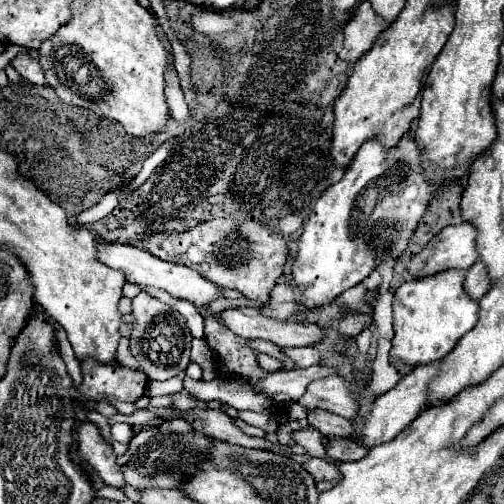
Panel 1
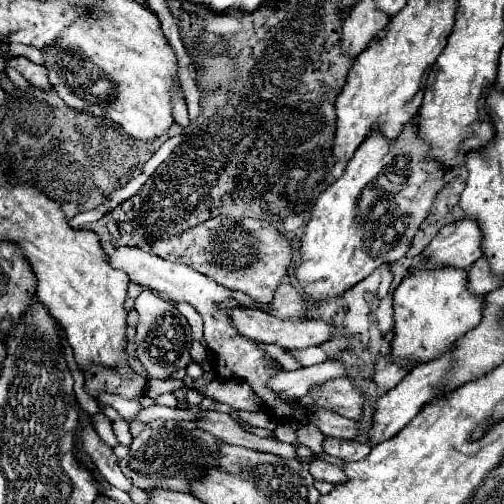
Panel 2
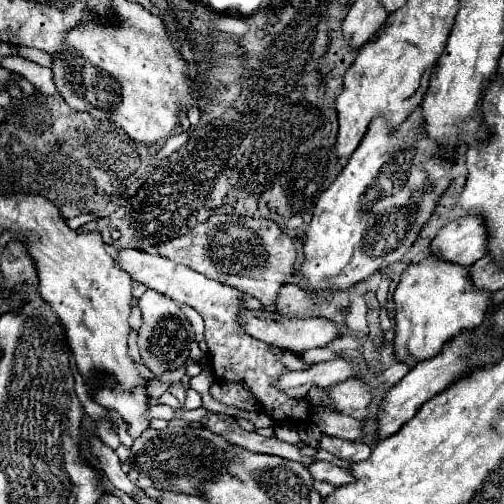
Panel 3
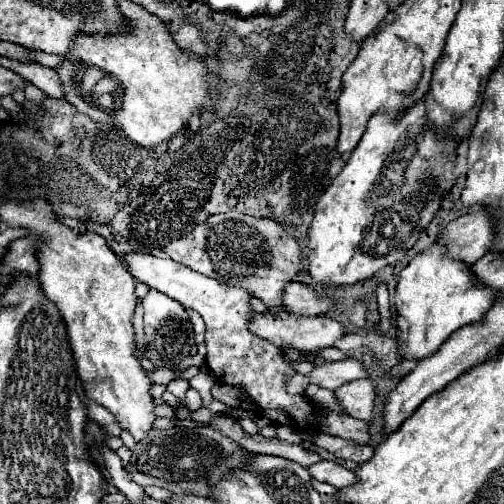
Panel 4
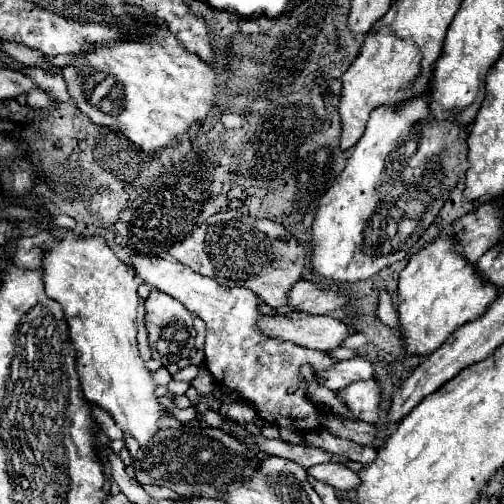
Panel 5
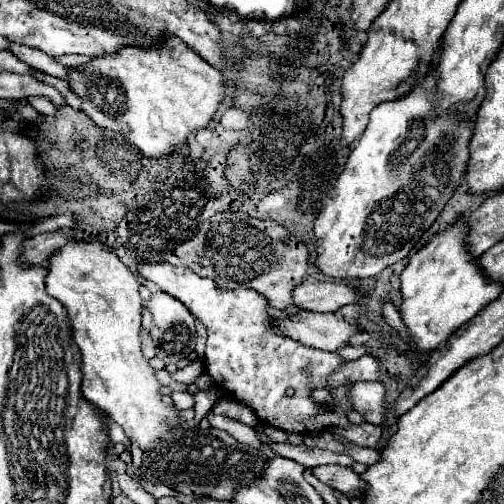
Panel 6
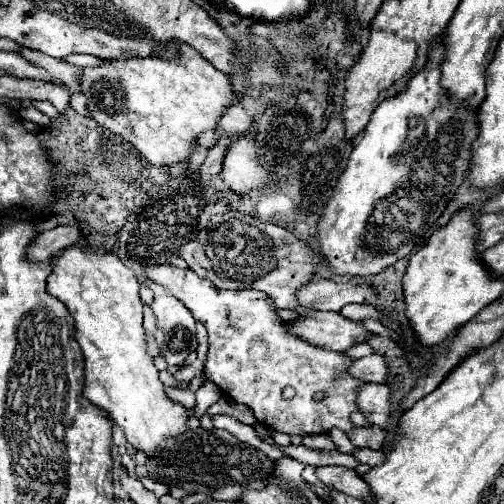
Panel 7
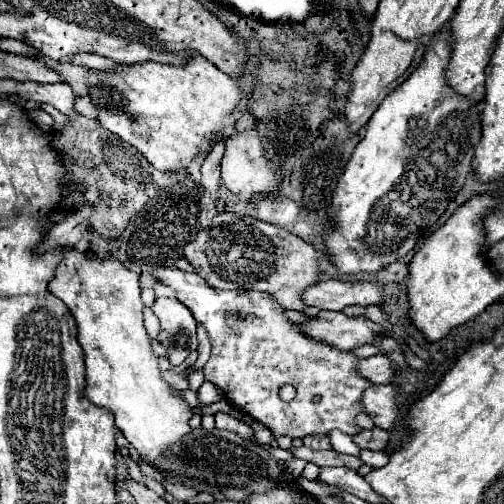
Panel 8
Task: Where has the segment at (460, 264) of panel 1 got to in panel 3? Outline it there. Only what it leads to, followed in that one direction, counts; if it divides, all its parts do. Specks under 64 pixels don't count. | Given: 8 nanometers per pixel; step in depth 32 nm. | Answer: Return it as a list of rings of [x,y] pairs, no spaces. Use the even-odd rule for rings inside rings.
[[[468,214],[446,224],[432,240],[430,250],[438,252],[444,260],[472,266],[488,252],[488,238],[484,218],[480,214]]]

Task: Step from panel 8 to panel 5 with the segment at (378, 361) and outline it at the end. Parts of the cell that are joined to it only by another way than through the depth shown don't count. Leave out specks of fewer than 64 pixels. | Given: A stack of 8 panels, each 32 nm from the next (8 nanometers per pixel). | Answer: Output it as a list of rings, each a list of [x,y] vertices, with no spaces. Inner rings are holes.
[[[366,356],[344,360],[344,362],[336,364],[336,368],[332,368],[332,372],[328,372],[328,376],[324,376],[324,386],[336,392],[356,380],[370,380],[370,378],[374,378],[374,368],[376,368],[374,362],[368,360]]]

